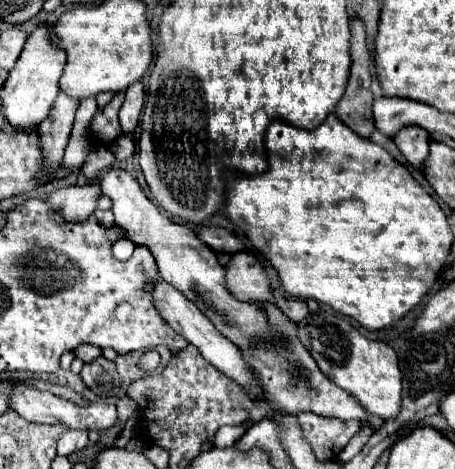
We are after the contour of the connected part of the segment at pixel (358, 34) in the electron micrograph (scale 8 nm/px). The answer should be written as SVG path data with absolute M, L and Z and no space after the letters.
M354 16L350 22L352 28L352 38L350 38L350 56L352 56L352 68L350 68L350 78L348 78L348 86L346 92L342 96L342 100L336 106L336 116L348 126L352 128L356 134L360 136L370 136L374 130L374 120L372 120L372 92L370 92L370 84L372 84L372 68L370 68L370 54L368 54L368 46L366 46L366 30L364 30L364 22Z

